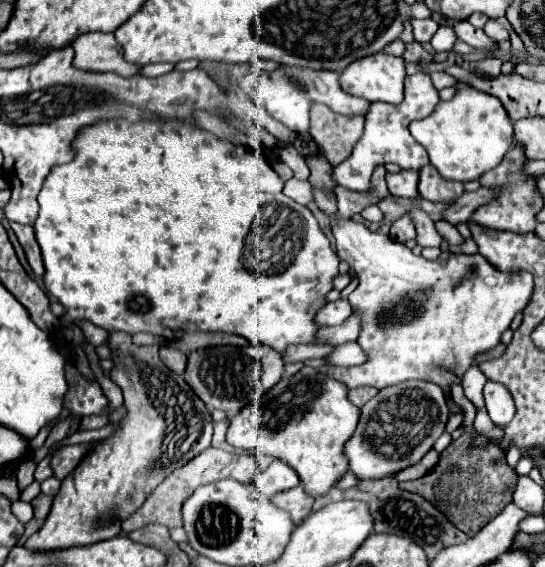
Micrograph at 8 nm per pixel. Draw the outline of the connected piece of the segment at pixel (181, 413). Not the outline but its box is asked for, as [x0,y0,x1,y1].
[24,333,212,551]

